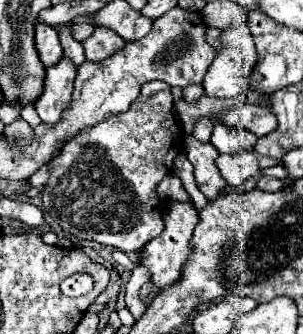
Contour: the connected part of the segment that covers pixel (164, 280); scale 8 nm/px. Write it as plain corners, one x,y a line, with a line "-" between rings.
167,201
167,211
163,213
163,221
165,221
165,231
157,239
145,245
145,259
143,259
143,267
147,267
153,273
153,285
157,291
175,283
181,277
181,267
191,253
189,241
193,237
195,225
199,223
199,213
191,201
185,201
185,203

